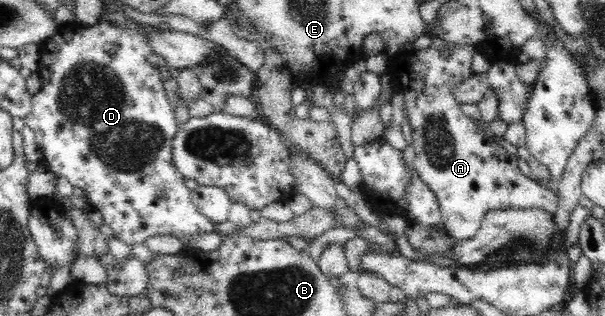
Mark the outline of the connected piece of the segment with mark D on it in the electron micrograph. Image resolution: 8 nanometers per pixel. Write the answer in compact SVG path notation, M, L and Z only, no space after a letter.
M100 20L95 26L87 27L81 24L71 24L59 26L58 31L49 40L40 44L41 56L39 68L37 70L41 88L39 92L31 97L31 112L24 116L24 126L29 126L35 134L35 140L39 145L40 153L43 155L46 170L53 172L55 177L63 177L69 181L72 187L80 188L86 193L88 203L99 210L104 217L104 222L111 228L113 235L127 245L144 244L147 238L153 236L175 236L182 237L198 234L216 232L217 223L209 221L203 214L197 211L191 197L191 191L185 186L183 176L179 175L175 164L173 164L172 140L179 130L175 120L175 111L167 99L167 92L163 89L158 66L152 65L147 61L147 55L153 53L146 41L146 36L153 30L168 31L169 29L155 28L154 26L137 26L137 28L121 28L113 26L107 21Z

